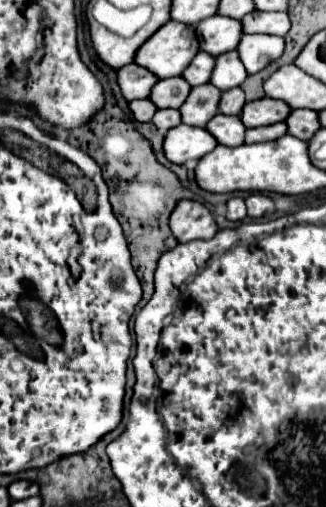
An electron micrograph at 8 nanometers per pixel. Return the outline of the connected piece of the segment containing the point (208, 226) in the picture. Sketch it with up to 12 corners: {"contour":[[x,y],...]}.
{"contour":[[182,200],[170,216],[180,244],[218,232],[202,202]]}

